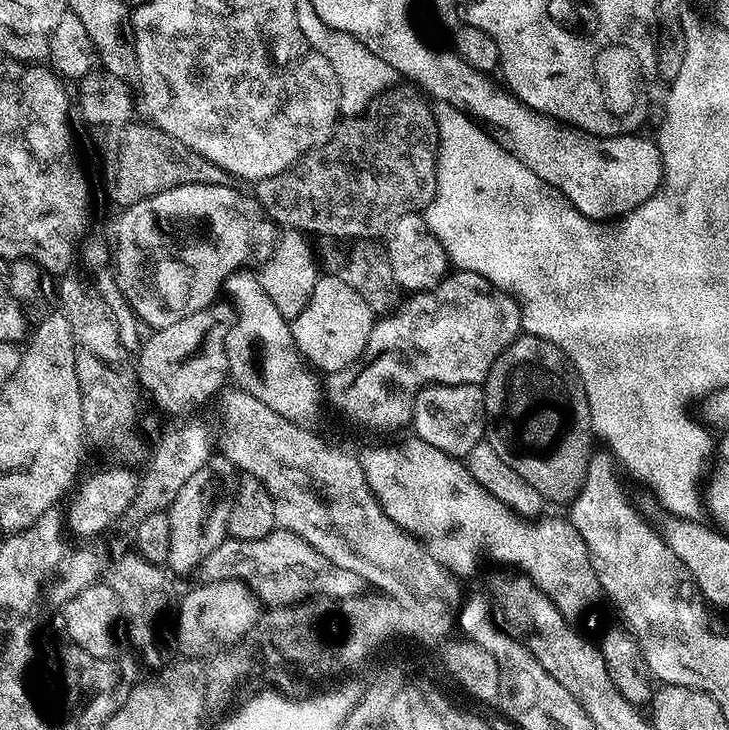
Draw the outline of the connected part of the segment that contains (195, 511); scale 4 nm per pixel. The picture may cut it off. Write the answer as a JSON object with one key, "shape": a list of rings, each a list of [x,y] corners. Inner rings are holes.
{"shape":[[[209,459],[207,464],[199,467],[187,482],[182,484],[174,502],[166,509],[170,522],[170,551],[167,555],[167,567],[173,575],[195,573],[206,555],[225,539],[226,530],[223,521],[214,521],[212,508],[216,487],[220,484],[222,473],[227,465],[219,459]],[[217,460],[217,461],[216,461]]]}

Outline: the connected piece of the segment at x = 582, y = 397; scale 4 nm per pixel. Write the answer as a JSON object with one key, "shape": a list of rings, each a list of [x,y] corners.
{"shape":[[[521,334],[512,341],[512,345],[504,353],[508,355],[508,360],[512,360],[512,356],[516,356],[516,360],[540,360],[540,364],[548,364],[548,368],[556,368],[556,372],[560,372],[560,376],[564,376],[564,380],[568,380],[568,392],[572,392],[572,404],[576,404],[576,424],[572,424],[572,432],[568,432],[568,440],[564,440],[564,444],[560,444],[560,452],[556,452],[556,456],[552,456],[552,460],[516,460],[516,456],[508,456],[508,452],[504,452],[504,444],[500,444],[500,440],[486,440],[486,442],[490,446],[494,446],[494,450],[498,450],[498,454],[502,458],[502,462],[506,462],[506,466],[514,469],[526,482],[530,482],[530,486],[534,486],[534,490],[538,490],[538,494],[545,501],[553,500],[556,504],[571,505],[582,490],[588,463],[594,451],[594,445],[592,445],[594,433],[586,390],[580,385],[576,371],[564,357],[564,351],[542,338]]]}

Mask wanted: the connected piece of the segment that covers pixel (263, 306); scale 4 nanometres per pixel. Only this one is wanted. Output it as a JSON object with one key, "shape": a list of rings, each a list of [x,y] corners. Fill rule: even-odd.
{"shape":[[[239,270],[232,273],[226,281],[226,296],[232,299],[234,323],[225,338],[224,348],[228,359],[228,376],[231,383],[241,392],[254,394],[258,402],[266,402],[270,410],[282,414],[282,418],[297,422],[308,422],[308,419],[316,412],[316,402],[322,390],[316,386],[316,380],[311,376],[313,373],[306,367],[296,343],[292,337],[291,323],[282,314],[278,314],[278,306],[270,302],[270,294],[262,290],[262,282],[255,271],[246,272]]]}

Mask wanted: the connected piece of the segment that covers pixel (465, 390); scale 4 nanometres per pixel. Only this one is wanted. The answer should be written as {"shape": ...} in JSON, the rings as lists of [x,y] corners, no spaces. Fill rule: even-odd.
{"shape":[[[429,384],[416,395],[411,427],[419,439],[457,458],[467,458],[486,436],[484,389],[479,384]]]}

